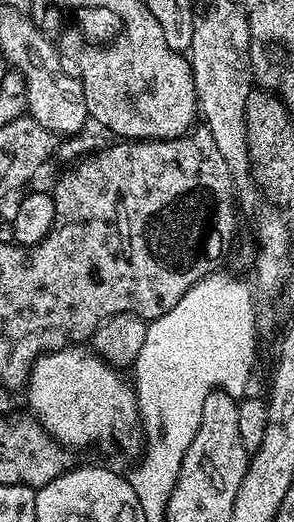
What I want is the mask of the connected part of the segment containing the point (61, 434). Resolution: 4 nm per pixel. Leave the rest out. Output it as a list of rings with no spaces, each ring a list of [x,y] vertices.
[[[81,344],[65,345],[36,359],[24,386],[33,416],[50,438],[70,451],[88,448],[98,437],[106,445],[141,450],[144,438],[133,384],[97,353],[82,349]]]

